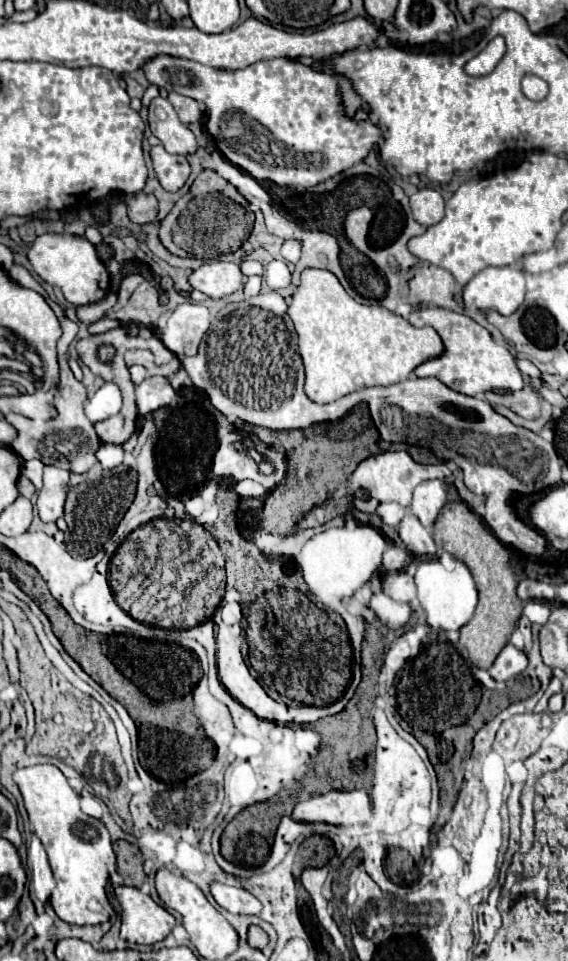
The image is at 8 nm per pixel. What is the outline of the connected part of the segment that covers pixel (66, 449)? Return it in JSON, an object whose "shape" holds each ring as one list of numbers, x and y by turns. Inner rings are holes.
{"shape":[[15,264,15,266,9,270,9,276,11,276,19,286,31,288,31,290,39,292,39,294,49,302,49,306,53,308,53,312,57,314,59,324,61,324,61,330,63,330,63,336,61,336,59,342,57,342,57,354,59,354,59,364,61,364,61,382,59,382,59,388,57,388,57,392,55,392,55,398,53,398,55,416,53,416,51,420,39,424,37,420,25,418,25,416,21,416,21,414,13,414,13,412,5,414,5,420,17,430,17,436,15,436,15,440,13,440,9,446,11,446,11,450,13,450,21,460,33,460,33,458,37,458,37,460,41,460,41,462,47,464,47,466,57,466,57,468,69,470,71,474,85,474,85,472,89,472,93,466,99,464,95,452,103,446,103,442,101,442,101,438,97,436,97,432,95,432,91,420,83,414,83,404,85,404,85,400,87,400,87,390,85,390,85,386,73,376,73,372,71,372,71,368,69,368,69,364,67,364,67,346,69,346,71,340,77,336,77,324,71,322,71,320,65,316,65,312,61,310,61,306,55,304,55,302,47,296,47,292,43,290,43,286,41,286,35,278,31,278,31,274,29,274,23,266]]}

